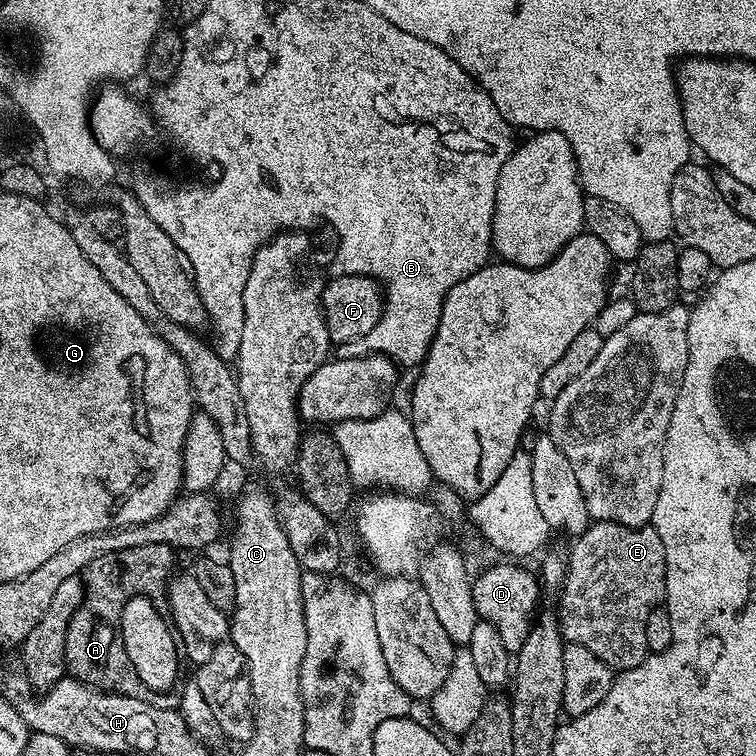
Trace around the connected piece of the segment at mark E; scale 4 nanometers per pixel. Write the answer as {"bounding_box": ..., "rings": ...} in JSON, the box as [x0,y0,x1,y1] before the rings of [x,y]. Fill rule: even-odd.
{"bounding_box":[558,520,666,670],"rings":[[[597,520],[589,523],[588,529],[571,543],[572,553],[566,556],[568,573],[558,596],[560,633],[567,643],[586,646],[590,654],[598,654],[613,670],[638,666],[650,655],[646,646],[646,618],[666,600],[666,550],[662,538],[651,526],[627,528],[612,520]]]}

